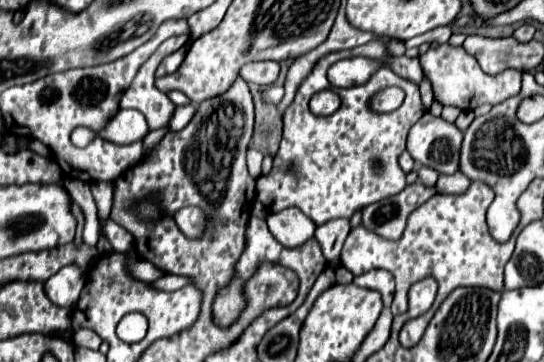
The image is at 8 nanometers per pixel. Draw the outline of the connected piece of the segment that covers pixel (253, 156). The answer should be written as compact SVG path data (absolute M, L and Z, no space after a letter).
M254 148L248 150L248 170L254 179L261 175L262 160L264 160L264 154L260 150L254 150Z

